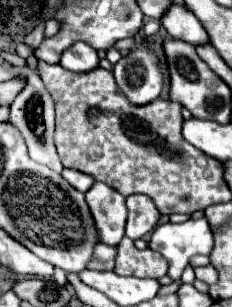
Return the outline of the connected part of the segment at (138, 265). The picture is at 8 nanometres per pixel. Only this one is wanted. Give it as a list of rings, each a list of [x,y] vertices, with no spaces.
[[[123,238],[117,246],[117,264],[115,272],[119,276],[137,276],[137,278],[161,278],[167,274],[167,260],[145,248],[135,248],[131,238]]]

